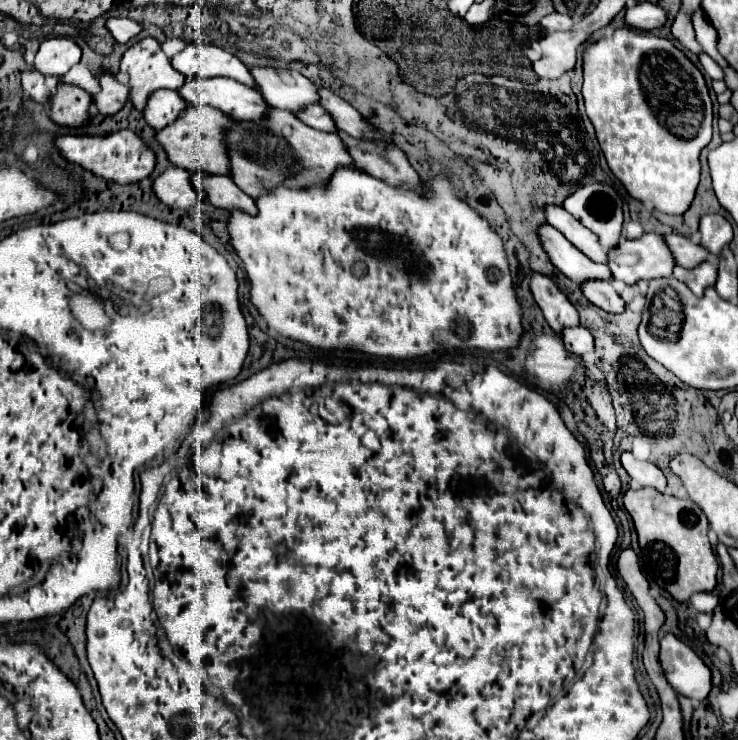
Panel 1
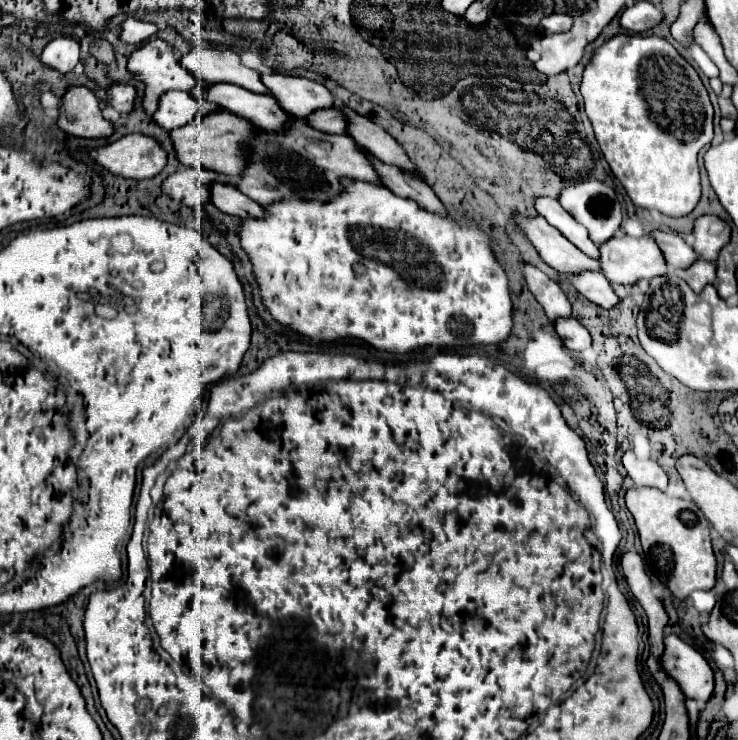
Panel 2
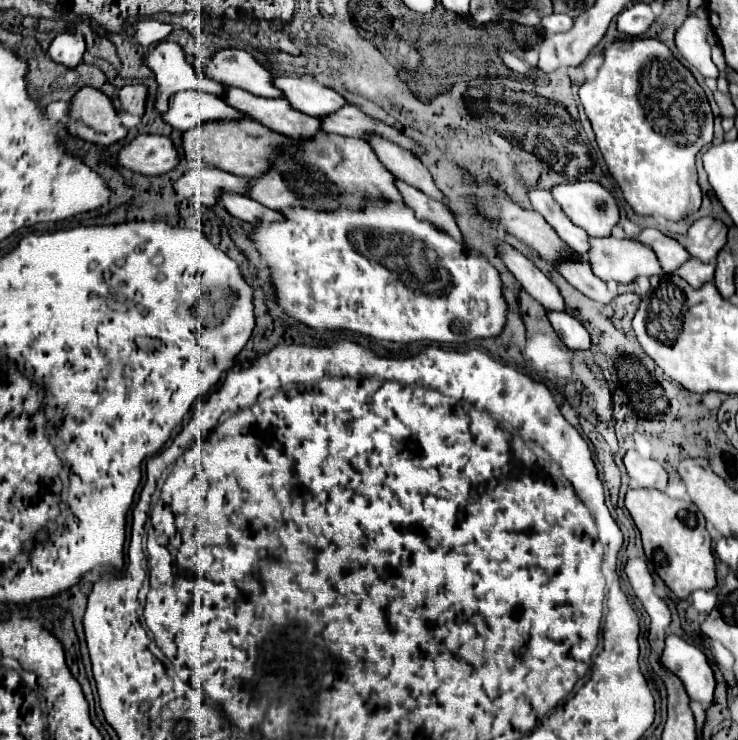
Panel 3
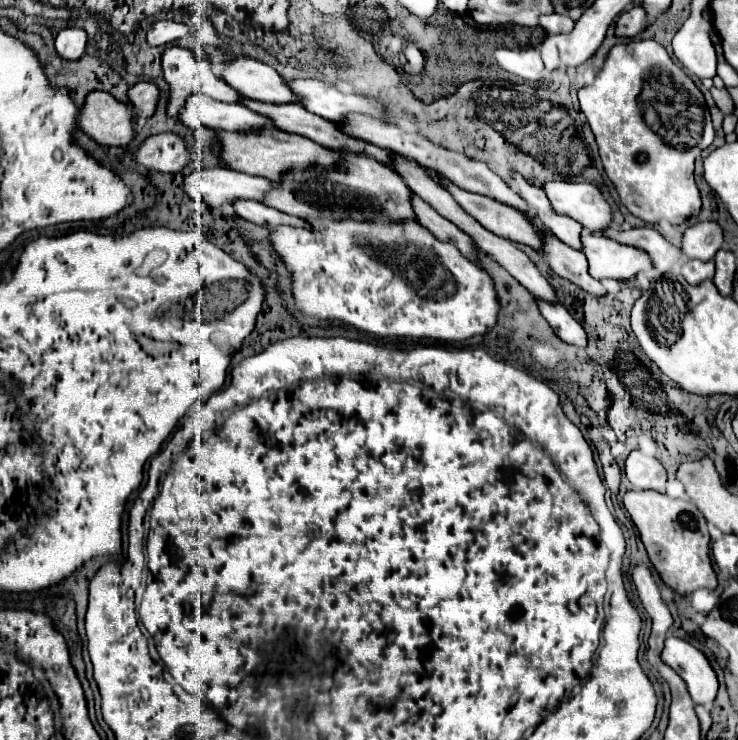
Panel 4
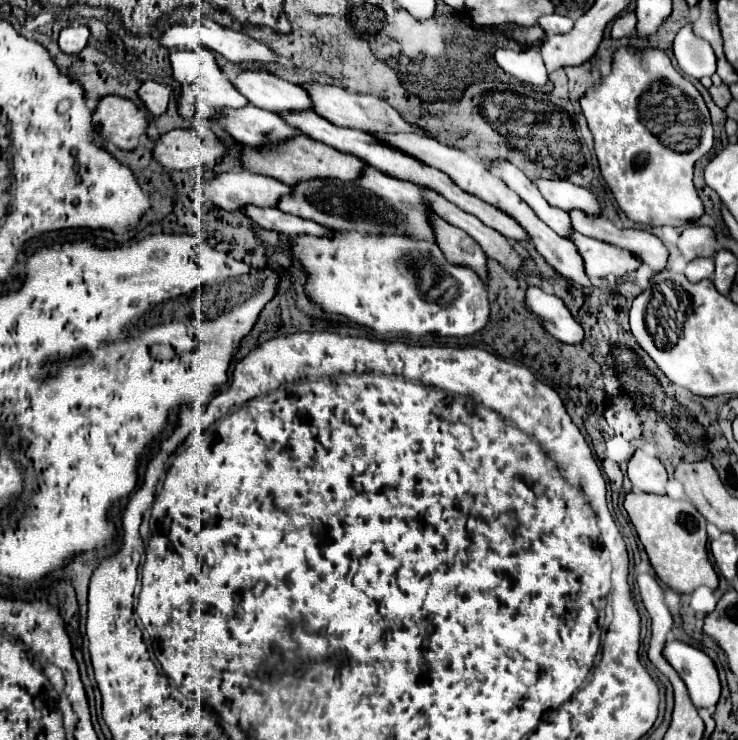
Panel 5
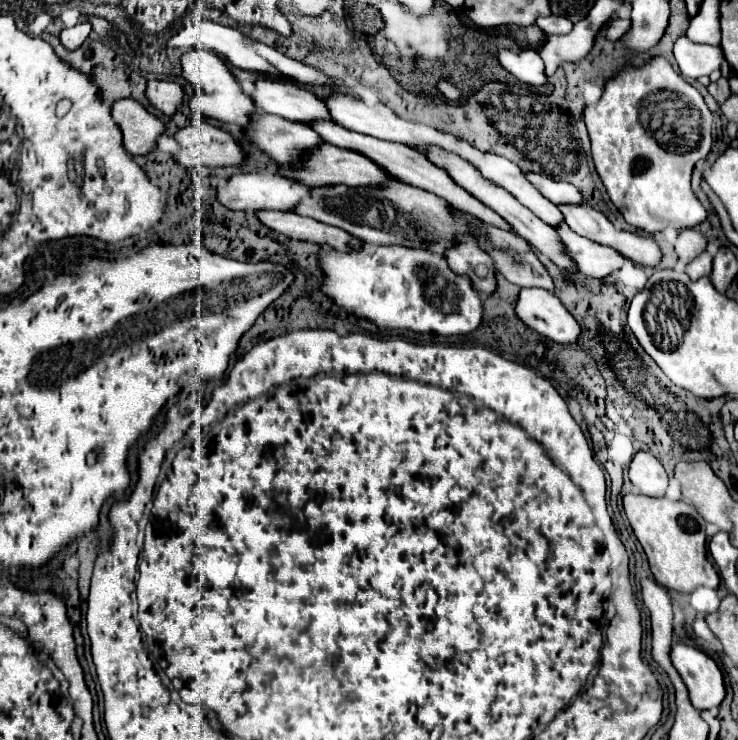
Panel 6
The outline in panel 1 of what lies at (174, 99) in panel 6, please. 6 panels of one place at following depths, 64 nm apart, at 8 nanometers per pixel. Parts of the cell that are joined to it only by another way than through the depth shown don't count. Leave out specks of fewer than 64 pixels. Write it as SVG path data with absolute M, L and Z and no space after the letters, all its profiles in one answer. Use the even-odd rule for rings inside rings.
M104 70L98 76L98 86L100 86L100 92L92 96L94 106L98 108L98 112L102 116L104 116L104 112L116 114L128 100L128 88L108 70Z

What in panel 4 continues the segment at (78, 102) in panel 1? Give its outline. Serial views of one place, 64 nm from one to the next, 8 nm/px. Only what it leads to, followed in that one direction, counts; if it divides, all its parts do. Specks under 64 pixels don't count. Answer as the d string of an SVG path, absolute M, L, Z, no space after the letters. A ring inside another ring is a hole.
M88 92L78 126L102 146L128 146L134 138L132 112L108 92Z

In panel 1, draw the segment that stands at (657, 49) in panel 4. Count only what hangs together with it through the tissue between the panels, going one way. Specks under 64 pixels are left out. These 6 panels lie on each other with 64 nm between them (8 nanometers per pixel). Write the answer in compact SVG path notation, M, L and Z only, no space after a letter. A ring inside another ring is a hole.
M628 26L618 28L610 38L602 38L590 46L584 48L584 56L582 56L582 66L584 66L584 84L582 84L582 96L584 96L584 104L586 104L586 114L590 118L590 122L596 128L596 138L598 144L606 156L606 162L612 170L612 174L624 184L624 188L628 190L628 194L640 202L652 202L652 206L664 214L682 214L690 208L692 200L694 200L694 192L698 188L700 182L700 152L704 146L708 146L708 142L712 140L713 134L713 104L708 96L708 88L704 82L702 72L688 60L688 56L678 50L668 38L664 36L656 36L652 32L642 32L642 30L634 30Z

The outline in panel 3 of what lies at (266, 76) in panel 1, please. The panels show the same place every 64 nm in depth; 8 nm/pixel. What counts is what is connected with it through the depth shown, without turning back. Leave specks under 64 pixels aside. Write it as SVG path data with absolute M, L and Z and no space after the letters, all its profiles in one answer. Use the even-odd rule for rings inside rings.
M276 76L276 88L284 92L284 98L292 104L292 108L316 118L328 116L346 104L346 100L338 92L320 86L314 78L308 76Z

